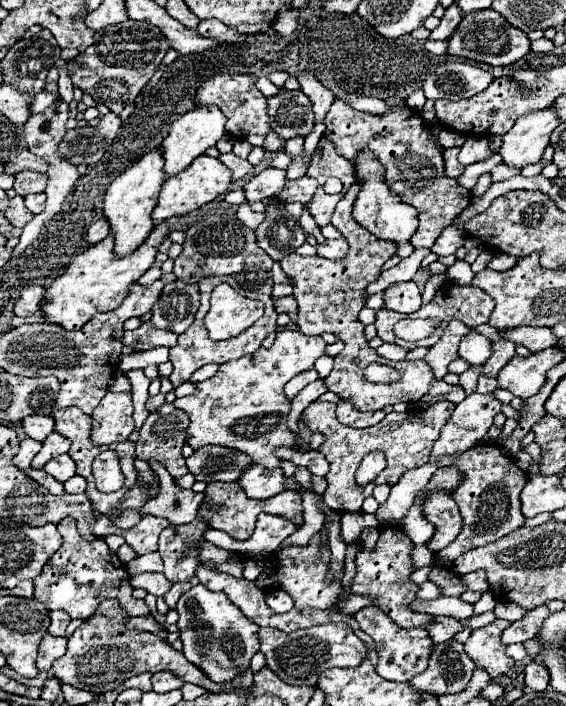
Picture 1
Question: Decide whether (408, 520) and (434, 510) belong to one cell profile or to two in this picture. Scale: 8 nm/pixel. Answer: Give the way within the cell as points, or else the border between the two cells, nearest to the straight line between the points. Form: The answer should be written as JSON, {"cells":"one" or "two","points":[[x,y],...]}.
{"cells":"two","points":[[420,499],[425,519],[434,527],[434,535],[427,546]]}

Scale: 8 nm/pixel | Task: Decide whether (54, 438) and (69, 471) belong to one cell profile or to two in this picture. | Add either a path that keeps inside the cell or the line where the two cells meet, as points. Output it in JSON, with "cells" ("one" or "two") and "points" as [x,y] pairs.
{"cells":"two","points":[[43,468],[47,463],[49,463],[49,461],[51,461],[51,459],[55,459],[55,457],[58,457],[63,453],[68,453]]}

